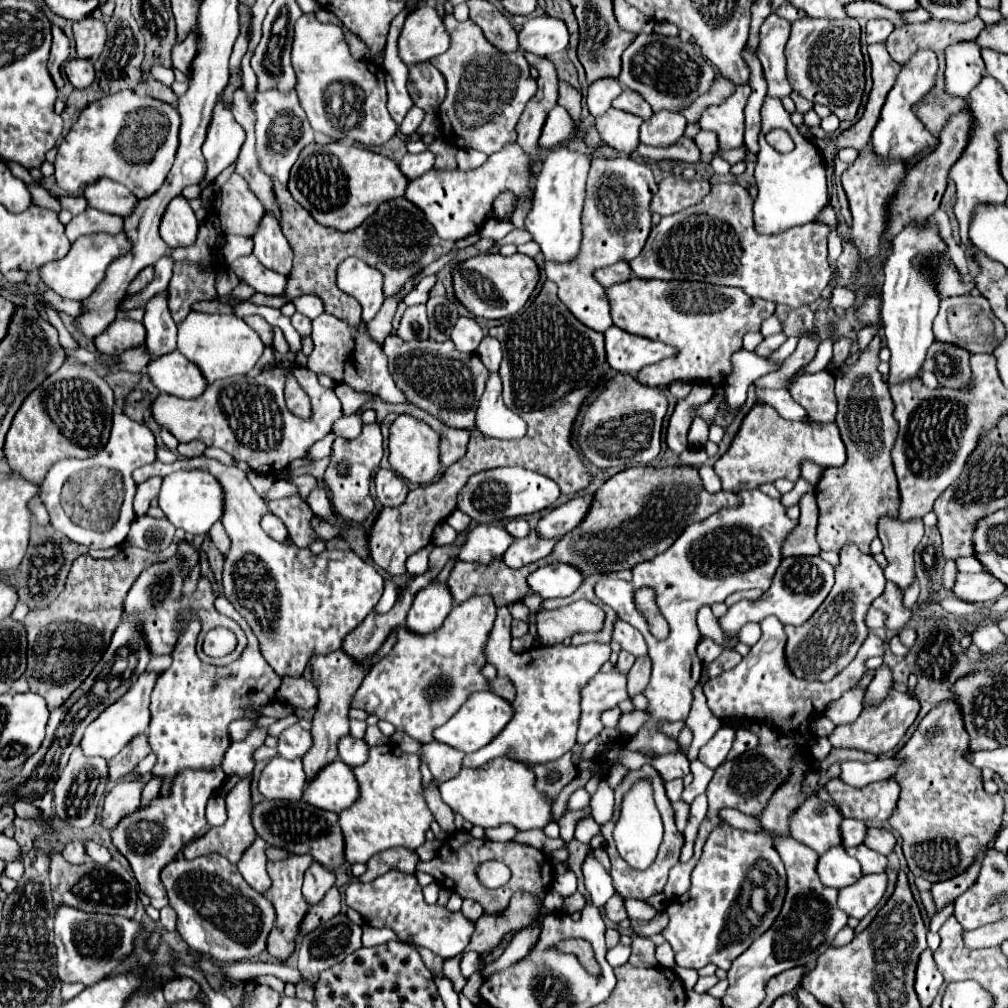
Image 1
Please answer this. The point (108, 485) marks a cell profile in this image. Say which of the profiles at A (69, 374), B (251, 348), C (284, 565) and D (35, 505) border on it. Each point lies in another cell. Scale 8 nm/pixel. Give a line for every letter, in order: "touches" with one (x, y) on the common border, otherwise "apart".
A: touches (62, 459)
B: apart
C: touches (137, 468)
D: touches (46, 510)

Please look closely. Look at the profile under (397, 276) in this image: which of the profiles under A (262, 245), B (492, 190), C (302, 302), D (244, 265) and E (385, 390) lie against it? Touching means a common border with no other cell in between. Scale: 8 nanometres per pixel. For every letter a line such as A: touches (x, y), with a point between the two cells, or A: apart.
A: touches (288, 244)
B: touches (431, 224)
C: touches (315, 295)
D: touches (273, 294)
E: touches (344, 319)

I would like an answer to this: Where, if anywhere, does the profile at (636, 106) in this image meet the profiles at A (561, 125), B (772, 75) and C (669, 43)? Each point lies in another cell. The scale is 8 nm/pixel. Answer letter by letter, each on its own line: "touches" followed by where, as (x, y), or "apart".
A: apart
B: apart
C: touches (640, 96)

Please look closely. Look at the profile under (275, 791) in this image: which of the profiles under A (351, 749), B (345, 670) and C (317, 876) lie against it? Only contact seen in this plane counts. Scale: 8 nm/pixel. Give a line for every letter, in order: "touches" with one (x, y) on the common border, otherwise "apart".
A: apart
B: touches (303, 770)
C: apart

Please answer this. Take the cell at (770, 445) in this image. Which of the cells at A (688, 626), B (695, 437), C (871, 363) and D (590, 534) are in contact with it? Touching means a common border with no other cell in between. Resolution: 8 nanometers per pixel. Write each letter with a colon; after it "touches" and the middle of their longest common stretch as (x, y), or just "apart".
A: touches (746, 488)
B: apart
C: touches (844, 446)
D: touches (728, 490)

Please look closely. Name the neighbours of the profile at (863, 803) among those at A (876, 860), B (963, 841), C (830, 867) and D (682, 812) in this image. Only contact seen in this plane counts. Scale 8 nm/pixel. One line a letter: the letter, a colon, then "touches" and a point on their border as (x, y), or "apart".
A: apart
B: touches (898, 797)
C: apart
D: apart

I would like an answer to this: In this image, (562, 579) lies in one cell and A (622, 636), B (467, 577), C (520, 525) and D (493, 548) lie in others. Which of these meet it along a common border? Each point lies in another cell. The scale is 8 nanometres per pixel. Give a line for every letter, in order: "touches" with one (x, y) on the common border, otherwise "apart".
A: apart
B: touches (527, 584)
C: apart
D: apart

